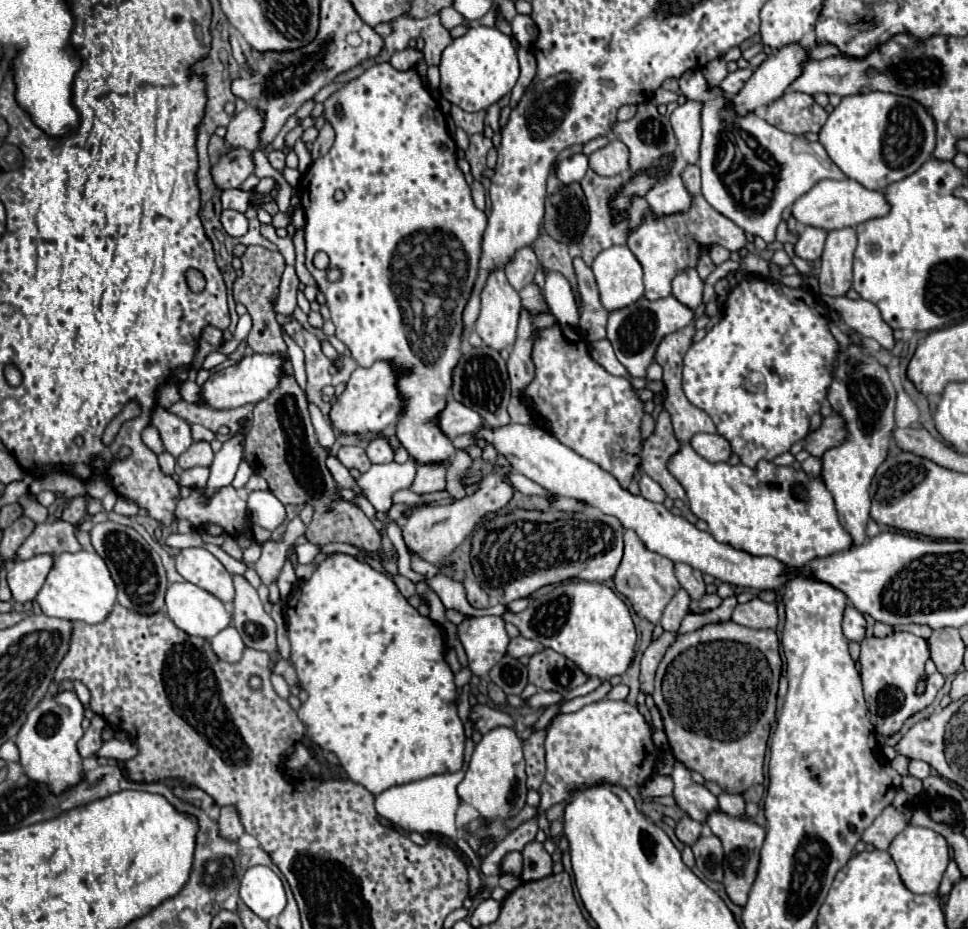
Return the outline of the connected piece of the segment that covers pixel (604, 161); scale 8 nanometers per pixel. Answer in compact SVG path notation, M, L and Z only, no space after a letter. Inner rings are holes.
M611 141L607 147L589 155L589 165L599 175L619 175L629 169L629 149L621 141Z

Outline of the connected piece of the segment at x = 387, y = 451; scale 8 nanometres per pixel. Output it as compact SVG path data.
M377 437L367 445L367 457L371 463L391 463L393 449L387 443L387 437Z

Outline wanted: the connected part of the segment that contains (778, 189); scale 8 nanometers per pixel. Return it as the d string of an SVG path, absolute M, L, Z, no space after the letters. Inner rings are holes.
M687 71L679 77L679 87L689 101L701 101L701 123L703 123L703 139L701 139L701 181L703 181L703 197L707 203L717 209L721 215L729 217L737 223L745 233L759 235L767 243L775 241L777 225L781 223L781 213L785 207L793 205L801 195L805 195L815 183L823 179L845 179L839 175L839 167L829 159L827 151L821 143L811 143L803 135L785 133L765 119L757 117L753 111L747 115L737 115L733 103L725 97L721 87L711 87L701 71ZM747 147L759 147L759 151L747 151ZM765 153L761 161L761 171L755 169L759 165L759 155ZM753 167L763 179L773 179L771 189L765 189L763 183L745 183L745 171Z

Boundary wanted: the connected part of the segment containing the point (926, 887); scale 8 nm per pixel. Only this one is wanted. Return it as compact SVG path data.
M907 825L901 835L897 835L897 839L891 843L889 853L899 869L899 875L903 879L903 883L907 885L907 889L911 889L913 893L935 893L939 889L941 877L947 869L949 863L949 845L945 841L945 837L933 829L927 827L919 827L919 825Z

